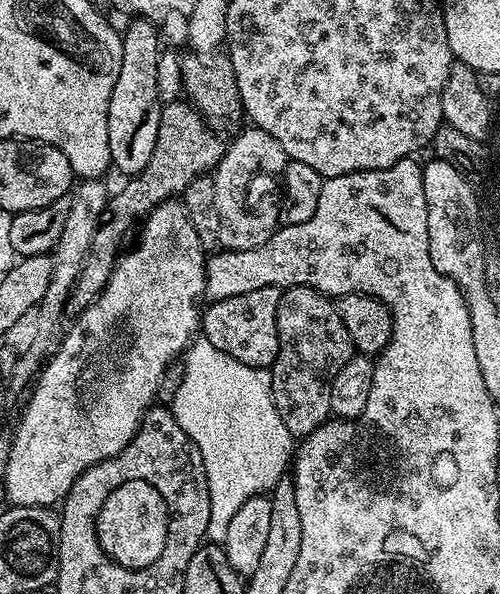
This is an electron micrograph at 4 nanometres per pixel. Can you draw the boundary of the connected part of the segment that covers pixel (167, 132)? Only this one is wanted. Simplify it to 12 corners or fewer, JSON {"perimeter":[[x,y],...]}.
{"perimeter":[[185,100],[164,103],[151,164],[110,197],[69,294],[103,292],[129,233],[212,171],[226,143]]}

